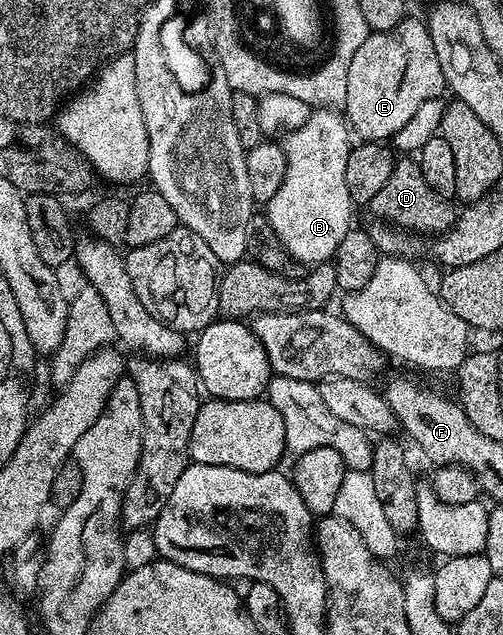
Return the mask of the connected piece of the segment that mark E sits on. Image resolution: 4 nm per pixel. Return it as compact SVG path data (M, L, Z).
M403 17L392 29L370 31L352 57L344 118L359 140L390 141L424 101L439 98L446 90L444 73L440 73L440 61L436 49L432 49L432 37L425 22L421 18Z

